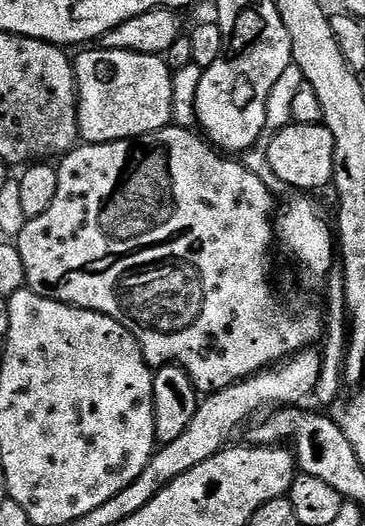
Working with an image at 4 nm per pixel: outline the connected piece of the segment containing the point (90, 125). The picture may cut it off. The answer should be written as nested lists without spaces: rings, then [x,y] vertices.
[[[101,48],[97,52],[85,50],[81,57],[75,60],[75,79],[77,82],[77,117],[79,118],[80,139],[87,144],[106,144],[116,140],[134,140],[137,136],[146,136],[152,132],[158,132],[161,128],[170,127],[173,118],[173,103],[171,102],[171,86],[173,85],[173,72],[168,63],[162,57],[151,54],[139,54],[138,52],[128,52],[127,50],[111,50]]]

